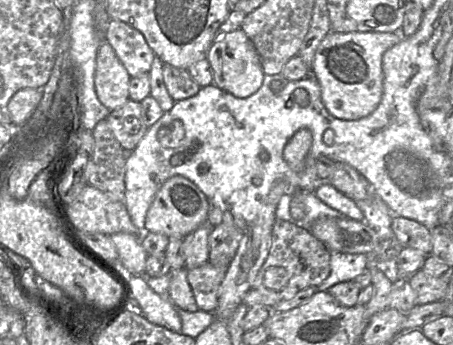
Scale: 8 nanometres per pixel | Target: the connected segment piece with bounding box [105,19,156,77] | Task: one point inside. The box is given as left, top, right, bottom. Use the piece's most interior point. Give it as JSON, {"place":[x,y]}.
{"place":[129,44]}

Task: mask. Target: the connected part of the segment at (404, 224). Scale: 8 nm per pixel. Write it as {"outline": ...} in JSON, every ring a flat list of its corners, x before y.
{"outline":[[394,216,391,228,398,241,404,247,418,250,426,256,432,254,431,229,422,223]]}

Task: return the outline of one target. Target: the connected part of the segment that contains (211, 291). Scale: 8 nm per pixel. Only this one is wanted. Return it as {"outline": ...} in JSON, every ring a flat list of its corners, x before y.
{"outline":[[208,261,199,267,187,270,187,279,198,309,214,312,218,304,218,290,228,267,215,267]]}

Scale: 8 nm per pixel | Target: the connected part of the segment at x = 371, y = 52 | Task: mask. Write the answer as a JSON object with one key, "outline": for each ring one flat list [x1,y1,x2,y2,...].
{"outline":[[331,31,321,41,311,74,318,82,323,104,332,116,354,121,370,115,378,107,383,93,383,54,401,39,399,33]]}

